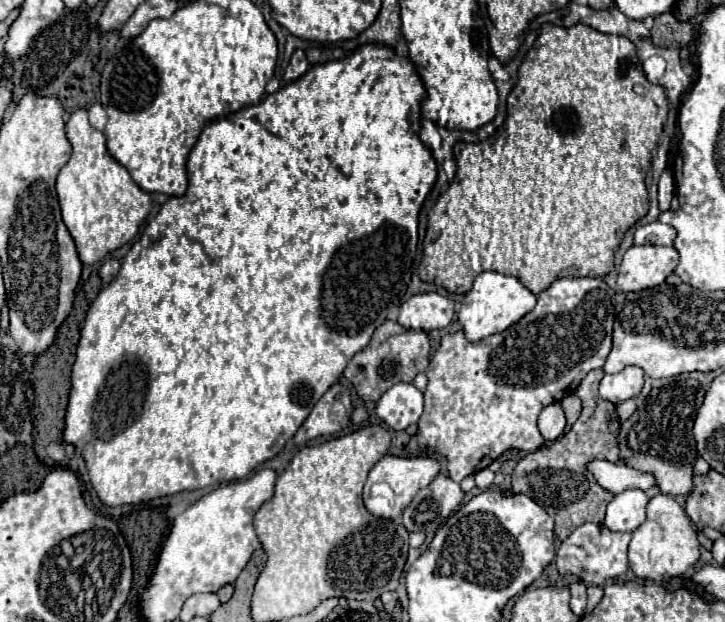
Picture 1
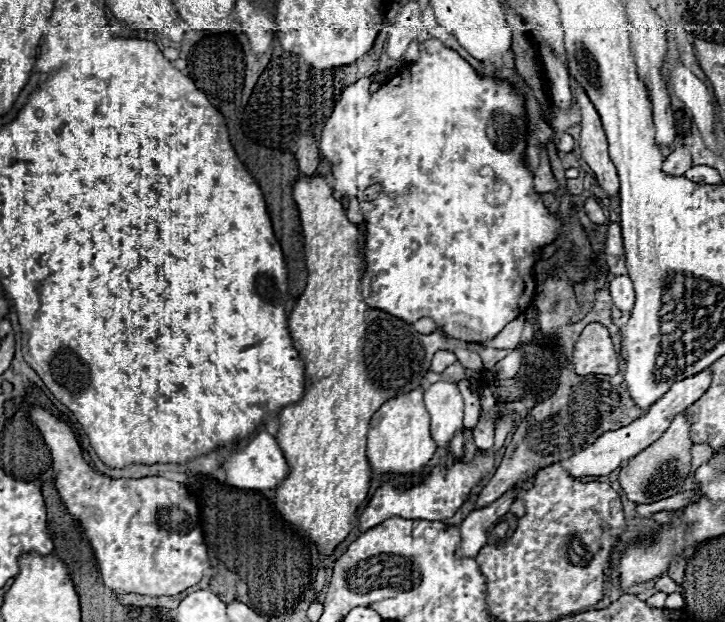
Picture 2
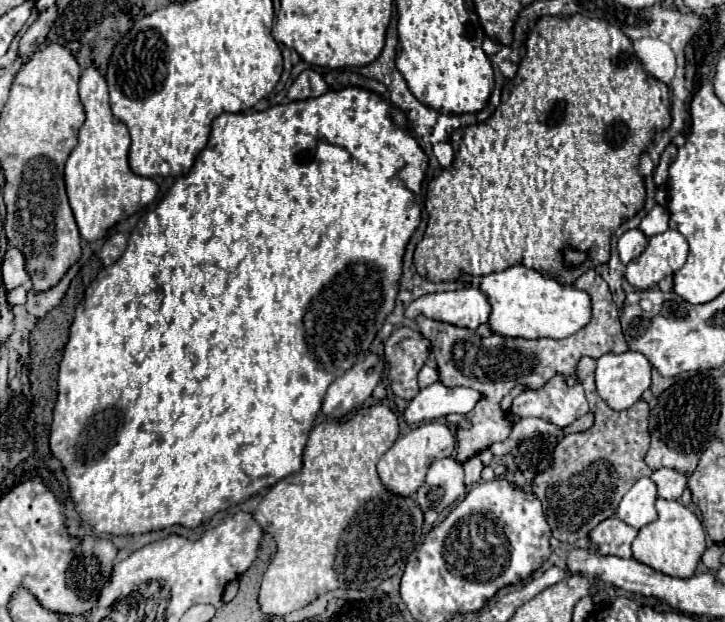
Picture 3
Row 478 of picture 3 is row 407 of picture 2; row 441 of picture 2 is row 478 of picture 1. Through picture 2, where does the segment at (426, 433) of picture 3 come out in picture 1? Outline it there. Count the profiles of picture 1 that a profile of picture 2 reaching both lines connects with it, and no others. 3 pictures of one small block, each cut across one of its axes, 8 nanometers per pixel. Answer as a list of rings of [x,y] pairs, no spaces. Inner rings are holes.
[[[386,454],[368,474],[368,480],[366,480],[362,492],[364,505],[374,516],[382,516],[382,518],[390,518],[390,520],[400,522],[404,508],[412,502],[416,492],[426,488],[438,472],[440,472],[440,462],[434,456],[402,458],[402,456]]]

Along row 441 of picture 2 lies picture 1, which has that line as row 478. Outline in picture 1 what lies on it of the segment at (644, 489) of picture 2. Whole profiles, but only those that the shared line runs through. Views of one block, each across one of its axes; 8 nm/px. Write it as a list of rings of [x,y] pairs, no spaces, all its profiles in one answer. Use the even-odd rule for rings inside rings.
[[[646,378],[644,388],[652,388],[650,394],[638,398],[636,412],[622,422],[622,430],[618,434],[620,458],[624,458],[632,468],[656,476],[664,494],[686,496],[692,490],[692,470],[698,456],[692,424],[700,404],[704,402],[706,390],[694,378]]]

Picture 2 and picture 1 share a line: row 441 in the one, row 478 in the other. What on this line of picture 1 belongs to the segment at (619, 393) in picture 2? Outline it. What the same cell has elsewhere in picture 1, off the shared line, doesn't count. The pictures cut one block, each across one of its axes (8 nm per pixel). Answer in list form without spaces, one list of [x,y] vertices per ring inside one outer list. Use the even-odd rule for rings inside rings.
[[[602,368],[592,370],[576,388],[576,396],[582,400],[584,410],[572,430],[550,446],[544,444],[536,452],[524,456],[512,472],[512,490],[516,494],[530,496],[554,518],[554,536],[558,540],[568,538],[578,526],[586,522],[602,524],[606,506],[614,498],[612,492],[600,488],[600,484],[596,484],[596,480],[588,476],[588,460],[610,460],[614,464],[624,464],[620,460],[620,448],[616,444],[616,436],[620,434],[616,406],[602,400],[598,394],[598,384],[602,376]]]

